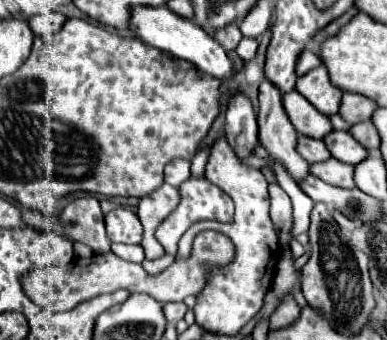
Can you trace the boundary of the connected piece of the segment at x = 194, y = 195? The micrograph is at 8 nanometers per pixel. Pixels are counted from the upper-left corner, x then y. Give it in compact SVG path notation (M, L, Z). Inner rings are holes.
M189 178L187 182L183 182L183 186L179 186L181 190L181 204L161 222L161 226L155 232L155 238L161 242L161 246L165 248L167 254L175 256L177 254L177 242L179 238L185 234L185 230L189 226L193 226L199 220L217 220L217 222L231 222L233 220L233 200L219 190L217 186L211 186L205 178Z

